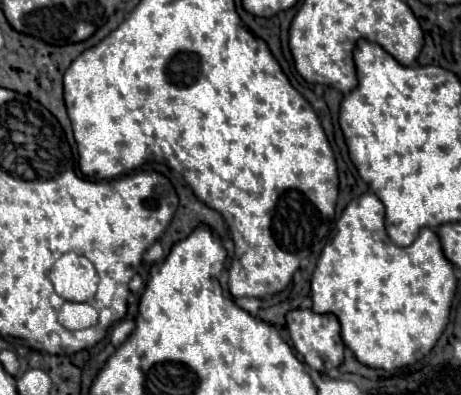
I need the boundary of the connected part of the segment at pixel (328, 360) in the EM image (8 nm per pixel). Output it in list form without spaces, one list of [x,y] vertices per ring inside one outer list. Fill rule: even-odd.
[[[292,310],[286,314],[286,328],[290,332],[290,340],[294,350],[304,358],[304,362],[320,372],[328,374],[330,370],[338,368],[344,358],[344,344],[340,340],[340,324],[334,316],[316,314],[312,310]]]

